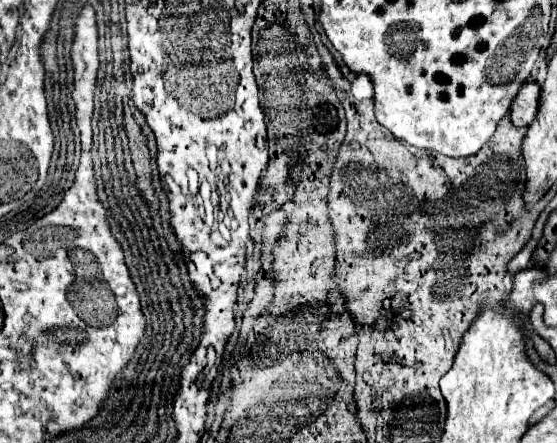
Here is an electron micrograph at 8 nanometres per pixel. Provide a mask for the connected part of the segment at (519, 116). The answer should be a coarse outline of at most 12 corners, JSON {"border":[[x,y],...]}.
{"border":[[521,85],[509,107],[515,127],[525,127],[537,115],[539,85]]}

